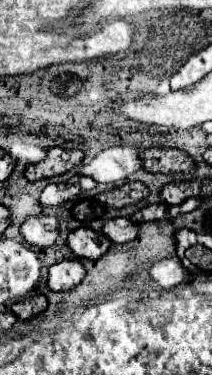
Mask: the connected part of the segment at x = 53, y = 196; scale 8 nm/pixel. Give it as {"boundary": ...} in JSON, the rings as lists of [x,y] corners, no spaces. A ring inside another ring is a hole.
{"boundary":[[[51,183],[51,185],[47,185],[47,187],[43,189],[43,193],[41,193],[41,205],[43,205],[43,207],[55,207],[55,205],[65,203],[69,197],[71,197],[71,193],[65,193],[63,189],[59,189],[59,185]]]}

